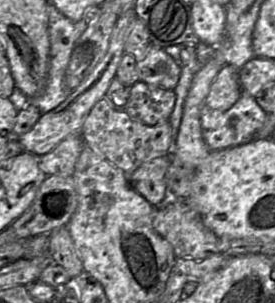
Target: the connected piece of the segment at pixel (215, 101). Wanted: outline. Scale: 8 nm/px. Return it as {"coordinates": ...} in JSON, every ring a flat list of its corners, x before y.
{"coordinates":[[225,64,212,82,205,104,211,109,226,111,237,102,241,94,238,69]]}

